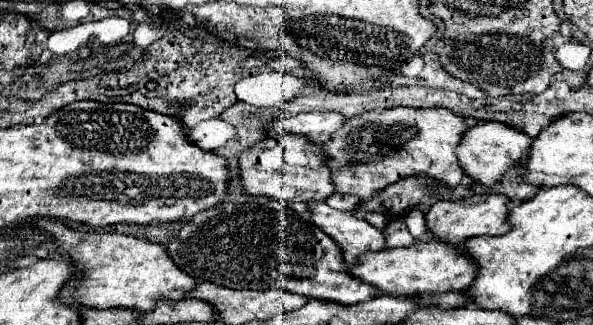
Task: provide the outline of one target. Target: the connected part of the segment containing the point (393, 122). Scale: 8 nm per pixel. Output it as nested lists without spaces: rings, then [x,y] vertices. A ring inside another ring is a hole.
[[[393,107],[383,111],[369,111],[349,117],[345,127],[339,129],[333,139],[323,145],[333,169],[333,183],[337,193],[357,195],[369,199],[375,191],[381,191],[389,183],[395,183],[409,175],[427,175],[445,187],[457,187],[465,177],[459,167],[455,149],[469,129],[467,119],[445,107]]]

